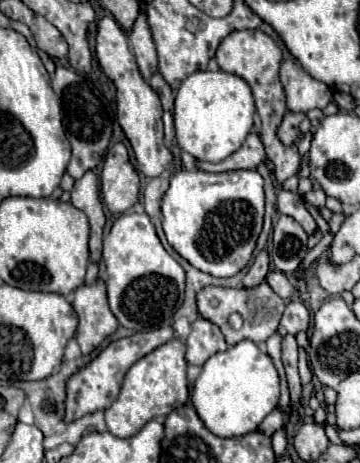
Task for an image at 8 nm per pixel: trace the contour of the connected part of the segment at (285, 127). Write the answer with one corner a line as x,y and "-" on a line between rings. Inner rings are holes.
285,114
285,118
283,118
283,122
281,122
281,126
279,126
279,138
281,138
281,142
285,144
285,146
291,146
293,144
293,140
297,138
297,134
299,134
299,124
297,122
289,122
287,118
289,116
295,116
295,114

